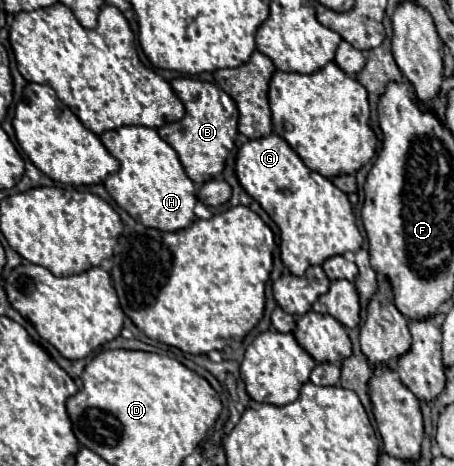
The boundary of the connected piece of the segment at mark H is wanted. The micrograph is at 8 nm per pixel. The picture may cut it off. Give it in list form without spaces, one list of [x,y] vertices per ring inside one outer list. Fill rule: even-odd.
[[[122,126],[100,136],[106,150],[120,162],[120,170],[104,180],[106,190],[136,222],[162,232],[188,228],[194,220],[198,194],[194,182],[186,176],[176,150],[164,142],[154,128]]]

